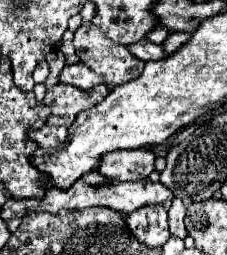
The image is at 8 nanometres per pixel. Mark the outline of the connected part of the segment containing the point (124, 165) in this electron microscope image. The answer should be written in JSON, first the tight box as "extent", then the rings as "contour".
{"extent":[96,148,154,180],"contour":[[[148,148],[140,150],[116,150],[106,156],[102,156],[100,166],[96,172],[100,172],[106,178],[112,180],[144,180],[154,170],[154,154]]]}

